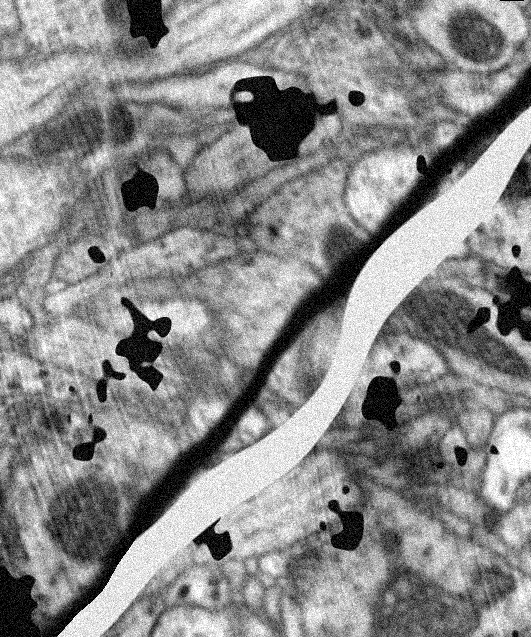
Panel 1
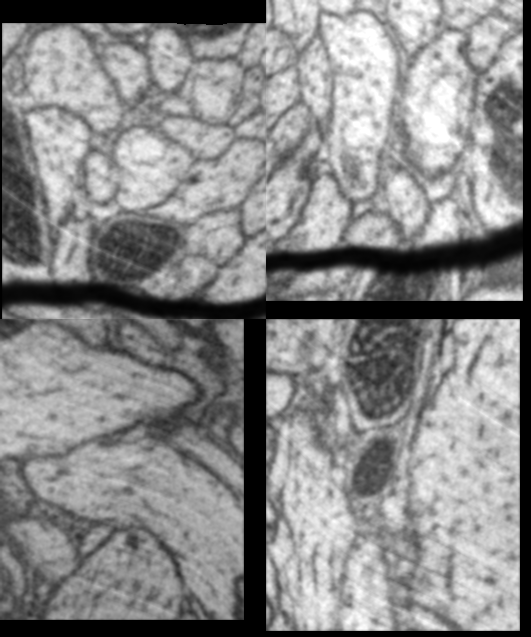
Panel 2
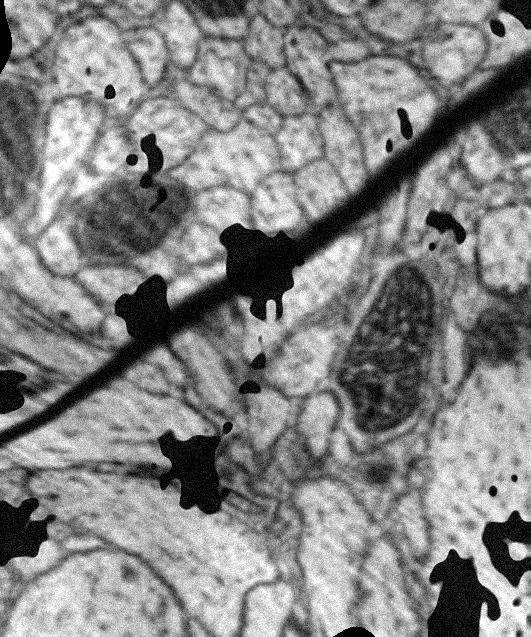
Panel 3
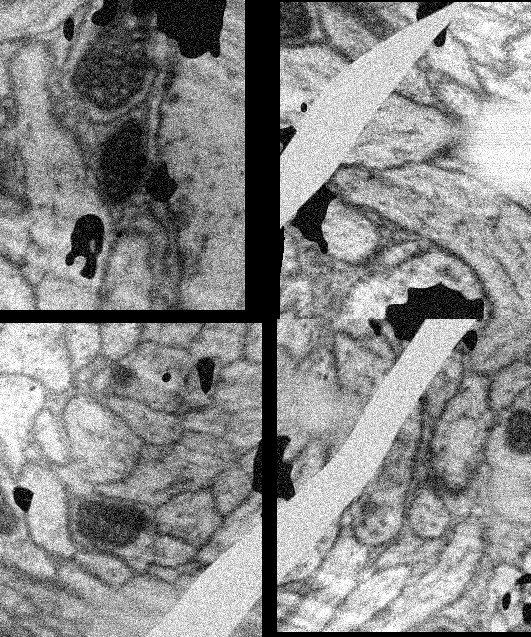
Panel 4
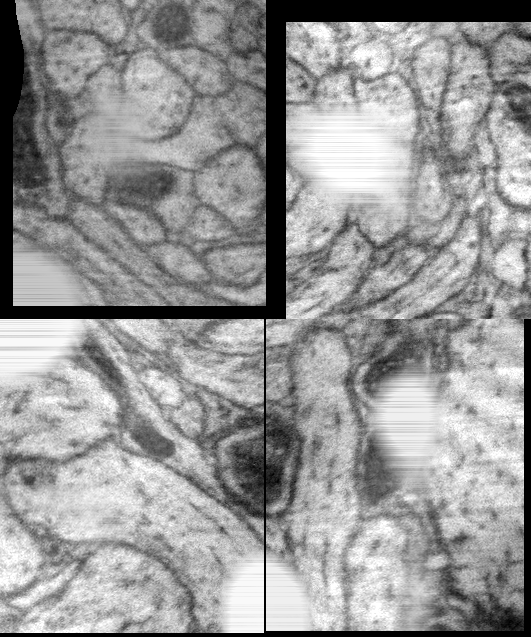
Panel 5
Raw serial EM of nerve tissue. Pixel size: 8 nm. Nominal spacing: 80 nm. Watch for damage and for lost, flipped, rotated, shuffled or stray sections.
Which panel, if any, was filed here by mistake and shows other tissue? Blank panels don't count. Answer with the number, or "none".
1

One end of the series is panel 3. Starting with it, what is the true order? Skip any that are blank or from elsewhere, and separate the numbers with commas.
3, 2, 4, 5

